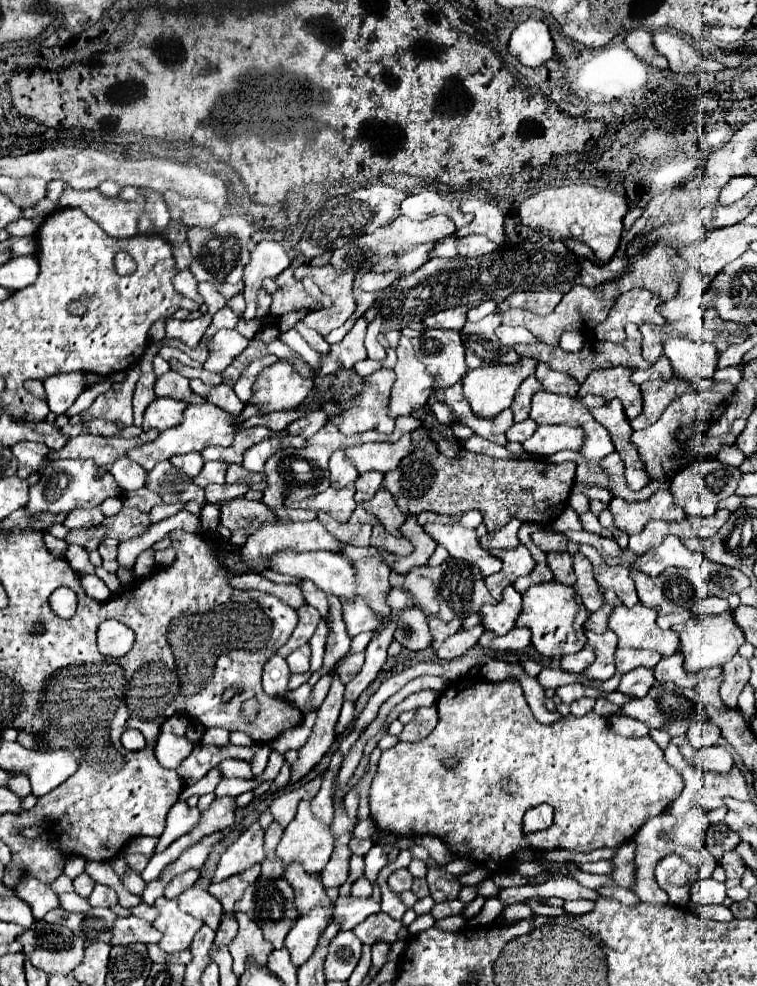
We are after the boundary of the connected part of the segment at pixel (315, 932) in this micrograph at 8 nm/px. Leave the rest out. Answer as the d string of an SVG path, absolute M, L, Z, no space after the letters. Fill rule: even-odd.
M328 887L326 893L328 893L332 905L312 907L306 915L296 919L294 927L290 929L290 933L286 937L286 949L290 951L290 957L292 957L296 967L300 967L302 961L306 961L306 957L310 957L310 953L314 951L314 945L320 939L320 933L334 919L332 913L334 913L334 903L338 899L338 889Z

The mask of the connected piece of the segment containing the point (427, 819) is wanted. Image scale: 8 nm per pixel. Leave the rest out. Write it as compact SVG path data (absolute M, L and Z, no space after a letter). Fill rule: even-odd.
M466 677L466 679L458 679L454 683L450 683L440 695L436 707L438 707L438 725L436 729L418 743L398 743L396 747L388 749L382 753L372 787L370 787L370 815L376 821L380 831L390 831L396 835L404 835L404 837L412 837L412 833L418 835L434 835L438 839L446 839L446 843L450 843L450 849L462 849L466 857L470 857L472 862L476 862L486 867L493 874L505 873L505 870L512 870L513 854L518 847L530 847L530 849L578 849L578 851L594 851L600 847L610 847L616 849L628 841L630 837L634 837L634 833L646 823L648 817L656 817L658 813L662 813L680 793L682 793L682 777L678 775L678 771L674 771L666 761L664 761L664 753L662 749L650 739L650 737L640 737L640 739L628 739L622 737L618 733L614 733L610 729L608 719L596 715L596 713L588 713L586 717L562 717L558 723L554 725L540 725L524 695L522 695L522 687L516 681L500 681L500 683L486 683L486 681L476 681L478 677ZM446 755L458 755L460 763L454 769L444 769L442 767L442 759ZM540 803L548 803L554 807L554 825L546 831L536 831L530 835L522 833L522 820L524 813L532 807L540 805Z

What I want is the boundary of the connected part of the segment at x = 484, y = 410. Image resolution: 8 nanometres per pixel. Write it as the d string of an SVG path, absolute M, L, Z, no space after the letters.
M520 359L518 365L492 365L492 367L478 367L474 371L468 371L462 379L462 389L464 389L464 397L470 403L470 409L476 417L484 417L484 419L494 419L500 411L508 409L514 401L514 395L520 387L520 383L534 375L536 371L536 363L534 359Z

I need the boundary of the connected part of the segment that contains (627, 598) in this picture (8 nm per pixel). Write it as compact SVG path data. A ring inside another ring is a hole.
M606 561L592 563L594 577L602 589L612 589L622 599L626 607L634 607L638 603L634 581L630 579L630 569L626 567L610 567Z

